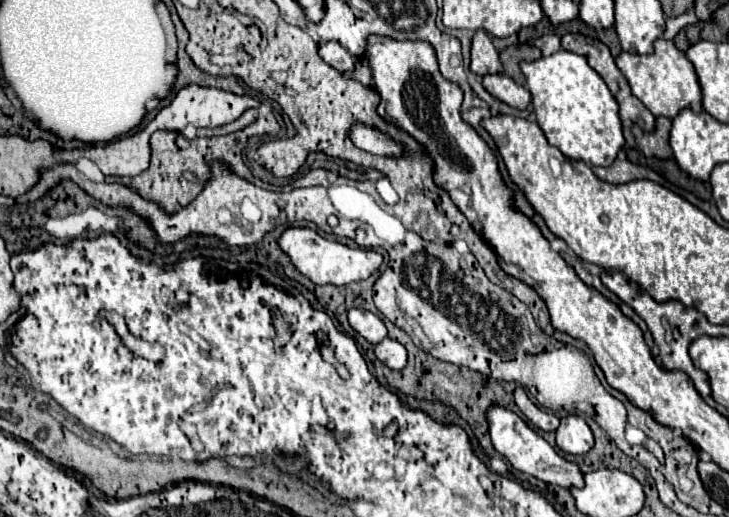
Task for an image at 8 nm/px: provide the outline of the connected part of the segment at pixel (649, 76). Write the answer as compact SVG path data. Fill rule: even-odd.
M657 38L653 44L653 52L639 56L621 52L615 62L623 76L627 78L633 94L655 114L655 116L667 116L673 118L679 110L689 108L693 112L701 112L701 94L699 94L699 82L695 78L695 68L687 60L687 56L675 48L671 40Z

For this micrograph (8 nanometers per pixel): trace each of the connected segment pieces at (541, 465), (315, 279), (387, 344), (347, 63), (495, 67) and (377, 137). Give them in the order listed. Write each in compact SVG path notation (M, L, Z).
M493 406L487 412L487 420L489 420L489 432L491 432L491 440L493 440L495 450L501 452L513 464L513 468L517 468L525 474L531 474L547 484L557 484L557 486L565 486L565 488L571 488L571 486L583 488L585 486L583 472L581 472L579 464L569 462L567 458L559 456L555 452L555 448L545 438L541 438L521 416L513 414L507 408Z
M287 228L279 238L279 246L289 254L295 268L303 276L307 276L313 284L343 286L349 282L365 280L373 272L377 272L379 266L383 264L383 256L379 252L367 250L367 248L349 248L345 244L339 244L335 240L327 240L327 238L319 236L311 228Z
M385 338L375 346L375 356L389 368L401 370L407 364L407 350L403 344L399 344L393 338Z
M325 42L325 44L319 44L319 56L329 64L333 66L335 70L339 72L351 72L353 66L355 66L355 58L339 44L339 42Z
M475 32L471 42L471 70L475 74L497 74L503 72L503 66L499 62L499 54L487 36L487 32Z
M355 126L355 130L351 130L351 140L355 142L357 148L371 152L371 154L383 154L383 156L395 156L395 154L403 154L403 146L393 142L391 138L387 138L383 132L375 130L375 128L367 128L367 126Z

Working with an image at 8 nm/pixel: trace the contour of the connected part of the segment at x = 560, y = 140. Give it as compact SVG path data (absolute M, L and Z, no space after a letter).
M561 49L535 62L521 62L527 88L533 96L531 108L537 124L551 146L557 146L567 158L583 160L593 166L611 166L619 148L625 144L619 120L619 106L603 78L575 52Z

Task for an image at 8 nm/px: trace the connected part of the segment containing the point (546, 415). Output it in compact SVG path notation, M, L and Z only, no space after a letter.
M521 386L515 388L513 398L515 398L517 408L519 408L519 410L527 416L527 420L531 420L537 428L541 428L541 430L551 430L551 432L557 430L557 426L559 426L559 418L557 418L555 414L551 414L551 412L541 410L539 406L535 406L535 404L529 400L527 392L525 392Z

